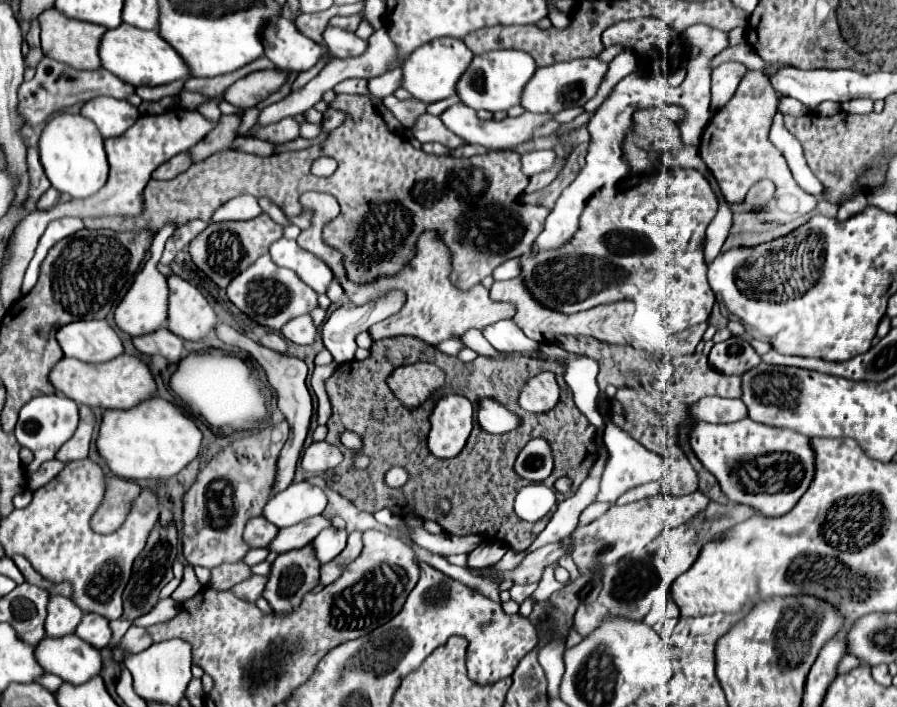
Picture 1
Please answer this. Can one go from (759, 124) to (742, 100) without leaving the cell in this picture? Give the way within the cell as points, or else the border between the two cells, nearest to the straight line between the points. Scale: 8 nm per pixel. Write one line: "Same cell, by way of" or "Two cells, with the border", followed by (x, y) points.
Same cell, by way of (752, 112)

